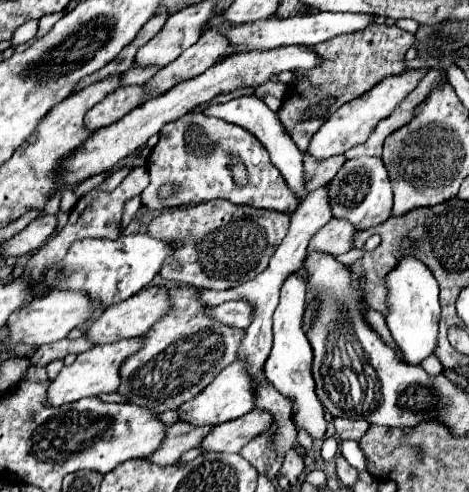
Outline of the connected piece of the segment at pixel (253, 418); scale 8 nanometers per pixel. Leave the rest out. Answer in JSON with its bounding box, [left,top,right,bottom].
[201,409,273,453]

